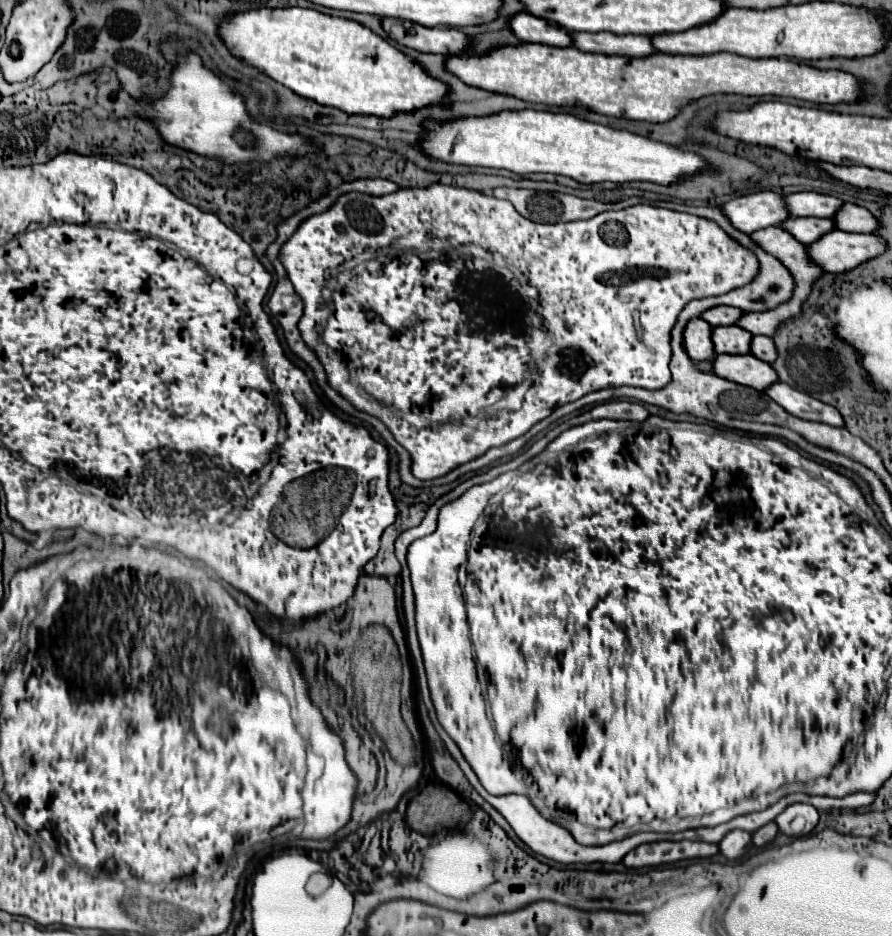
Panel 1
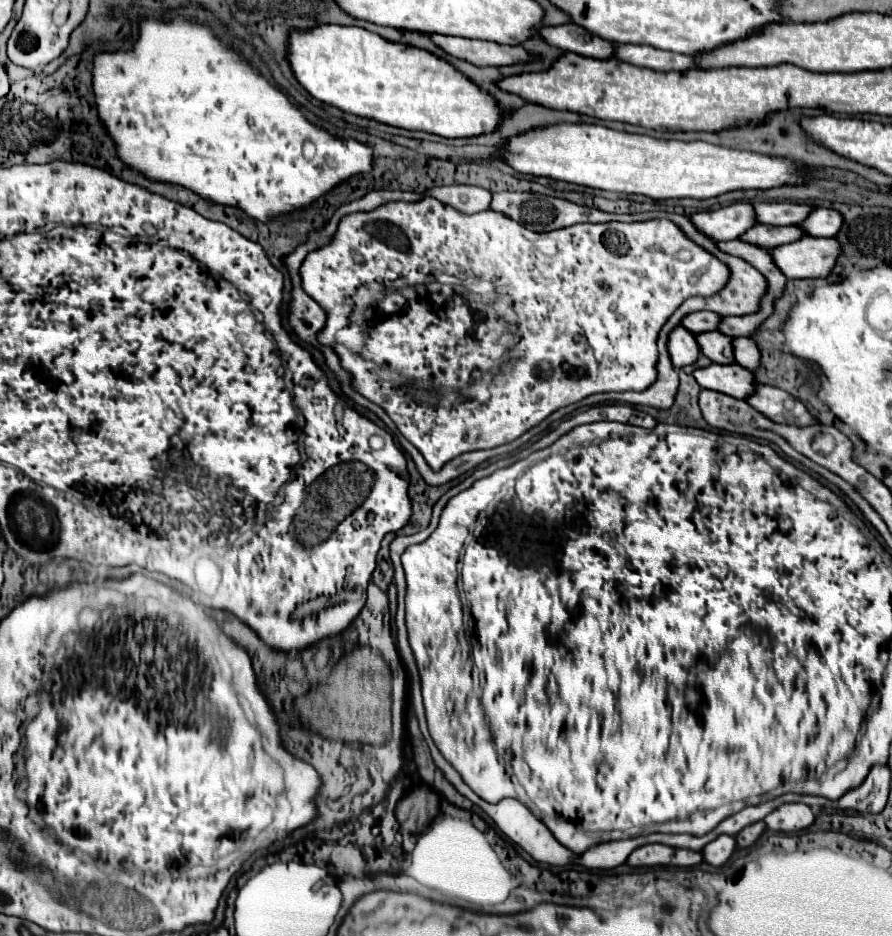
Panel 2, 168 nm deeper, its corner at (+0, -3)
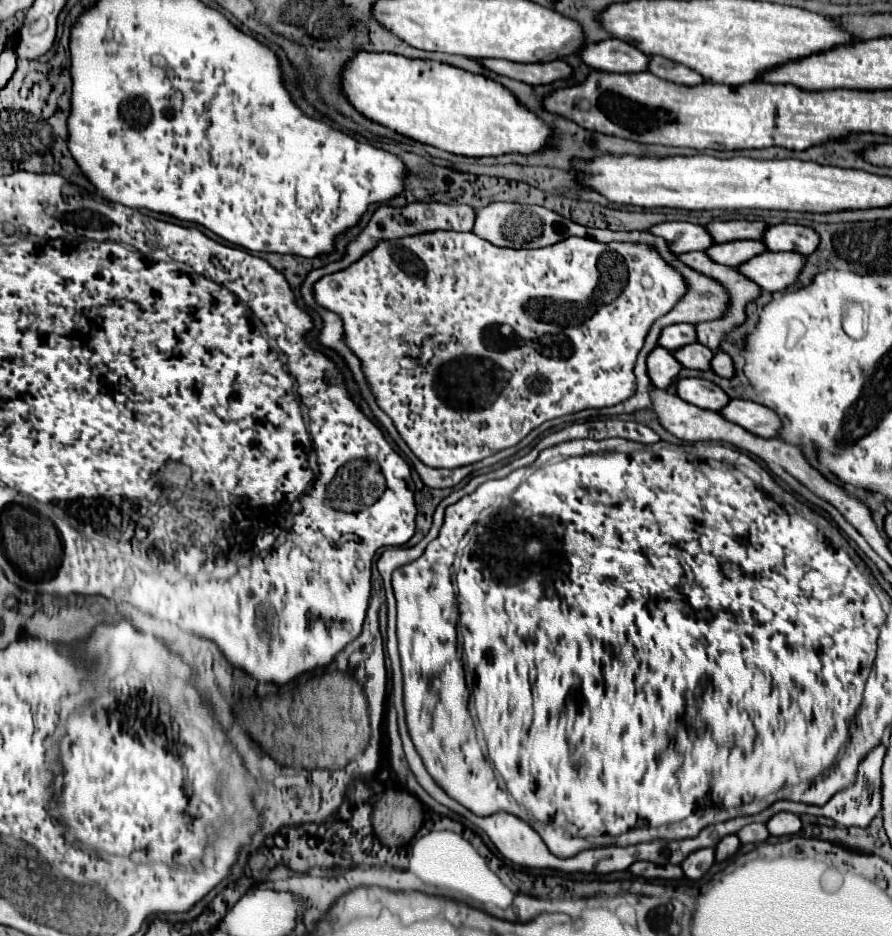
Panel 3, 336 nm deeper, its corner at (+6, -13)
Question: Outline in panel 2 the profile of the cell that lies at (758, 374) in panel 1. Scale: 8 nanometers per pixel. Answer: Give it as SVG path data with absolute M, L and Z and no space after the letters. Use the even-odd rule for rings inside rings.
M712 363L706 369L696 369L694 377L700 383L700 387L720 391L736 399L748 399L756 387L754 373L736 363L730 363L730 365Z

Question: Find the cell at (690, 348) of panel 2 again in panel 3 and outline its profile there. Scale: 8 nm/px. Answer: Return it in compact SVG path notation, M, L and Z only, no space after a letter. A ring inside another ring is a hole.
M656 347L648 355L646 367L648 367L648 377L650 377L652 385L658 387L658 389L666 389L682 369L678 365L678 361L672 357L672 353L662 349L662 347Z

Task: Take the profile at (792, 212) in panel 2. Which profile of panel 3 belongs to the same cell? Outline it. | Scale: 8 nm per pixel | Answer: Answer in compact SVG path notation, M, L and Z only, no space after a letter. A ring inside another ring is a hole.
M712 221L706 225L706 231L714 243L728 243L738 239L760 239L766 223L760 221Z

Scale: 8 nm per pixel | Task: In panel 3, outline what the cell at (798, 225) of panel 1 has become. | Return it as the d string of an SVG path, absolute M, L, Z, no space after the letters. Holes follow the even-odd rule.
M732 241L732 243L718 243L706 249L706 255L714 259L716 263L728 265L728 267L738 267L746 259L764 253L766 247L762 241Z

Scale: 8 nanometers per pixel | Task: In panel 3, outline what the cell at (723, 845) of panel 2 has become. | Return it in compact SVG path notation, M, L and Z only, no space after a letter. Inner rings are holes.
M702 849L694 851L694 855L688 855L684 863L680 863L680 867L688 879L700 879L710 869L712 863L714 863L714 849Z

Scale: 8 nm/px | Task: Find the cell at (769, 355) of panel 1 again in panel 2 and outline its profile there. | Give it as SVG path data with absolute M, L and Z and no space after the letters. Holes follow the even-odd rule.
M738 337L732 341L732 345L734 345L734 357L738 365L750 371L756 371L760 367L760 351L756 349L756 343L750 337Z

